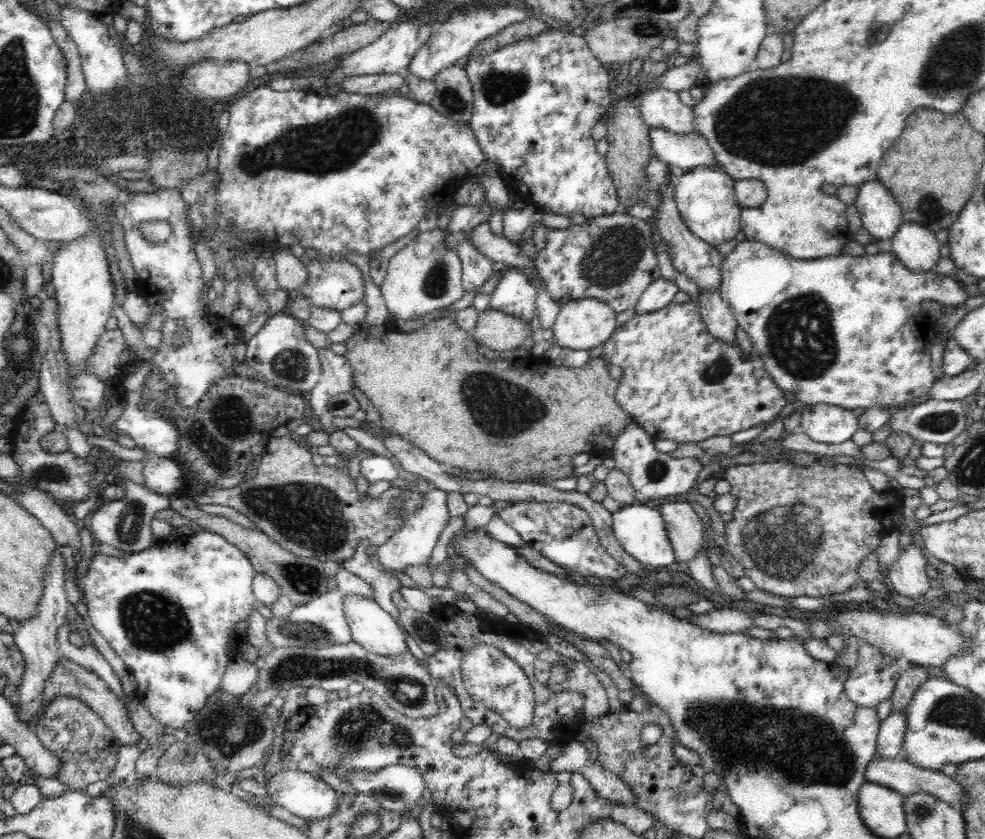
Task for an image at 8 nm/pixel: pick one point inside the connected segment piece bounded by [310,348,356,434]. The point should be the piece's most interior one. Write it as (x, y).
(336, 377)

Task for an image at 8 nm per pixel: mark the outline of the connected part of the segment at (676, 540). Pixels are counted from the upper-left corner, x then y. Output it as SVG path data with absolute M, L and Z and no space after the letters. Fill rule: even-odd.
M669 502L660 507L675 561L688 564L702 552L703 529L691 502Z

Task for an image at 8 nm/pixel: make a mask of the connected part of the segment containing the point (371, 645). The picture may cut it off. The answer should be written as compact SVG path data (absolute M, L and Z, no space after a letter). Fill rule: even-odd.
M350 596L344 600L344 611L353 640L366 651L382 657L411 654L396 620L376 602Z

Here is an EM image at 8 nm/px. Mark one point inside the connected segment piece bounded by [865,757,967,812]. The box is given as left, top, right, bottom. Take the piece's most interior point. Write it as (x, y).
(898, 774)

